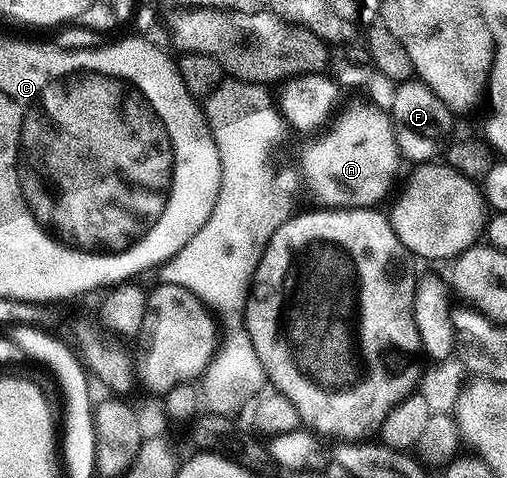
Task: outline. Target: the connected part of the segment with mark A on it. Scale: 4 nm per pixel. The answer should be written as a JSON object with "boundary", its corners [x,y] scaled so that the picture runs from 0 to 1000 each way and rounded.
{"boundary":[[[714,222],[708,230],[686,230],[665,245],[651,274],[635,295],[619,297],[596,322],[600,372],[611,379],[619,406],[643,435],[702,439],[738,435],[761,414],[769,387],[777,381],[777,360],[789,341],[785,303],[777,291],[777,257],[759,228],[744,230],[738,222]]]}

